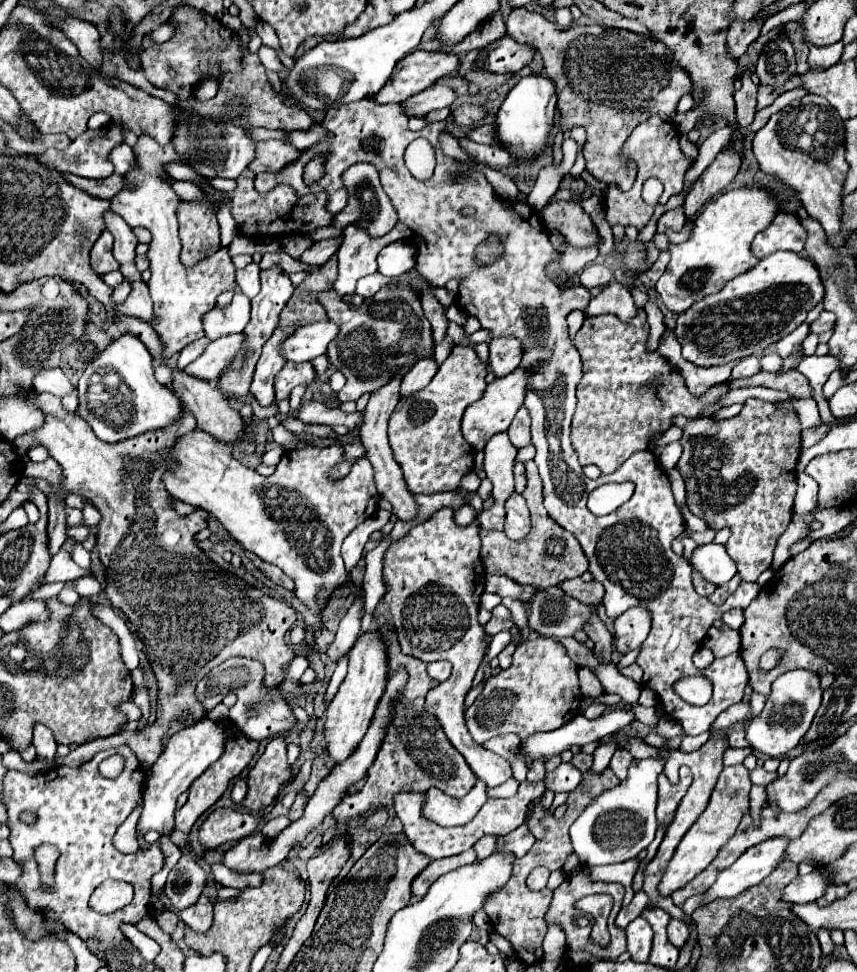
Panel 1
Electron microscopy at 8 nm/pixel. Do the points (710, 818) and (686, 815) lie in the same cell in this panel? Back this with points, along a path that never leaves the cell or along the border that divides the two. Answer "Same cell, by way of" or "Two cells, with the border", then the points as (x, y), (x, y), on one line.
Two cells, with the border (667, 866), (685, 833), (689, 831), (693, 823), (707, 808), (711, 793), (724, 767)

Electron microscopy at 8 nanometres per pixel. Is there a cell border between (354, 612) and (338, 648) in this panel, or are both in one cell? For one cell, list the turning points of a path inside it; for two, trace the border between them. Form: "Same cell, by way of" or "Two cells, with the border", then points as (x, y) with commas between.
Same cell, by way of (348, 630)

